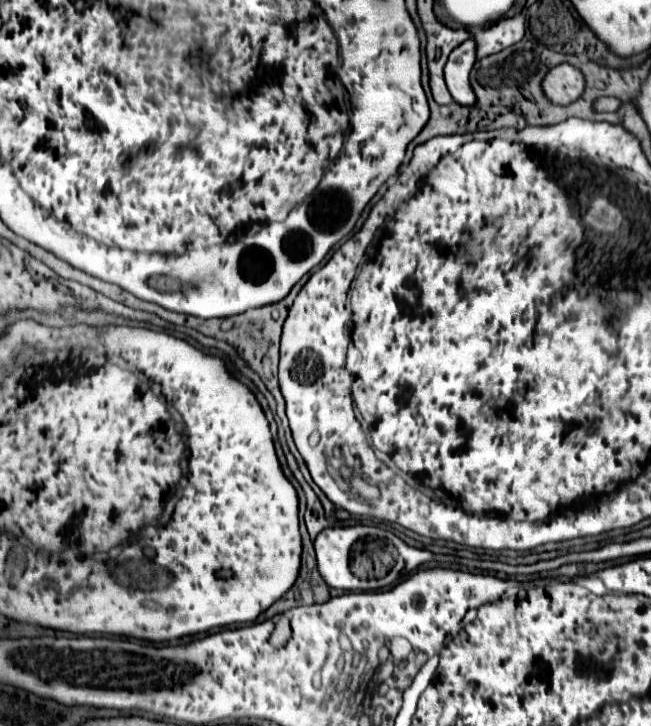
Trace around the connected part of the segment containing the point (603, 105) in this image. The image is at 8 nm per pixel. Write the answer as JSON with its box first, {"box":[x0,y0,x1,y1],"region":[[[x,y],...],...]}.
{"box":[592,97,620,113],"region":[[[598,97],[592,103],[592,109],[598,109],[598,113],[606,113],[606,111],[616,111],[620,107],[620,101],[614,97]]]}

